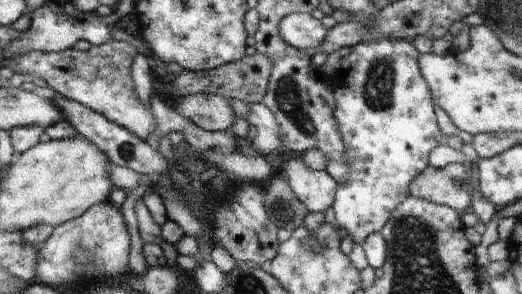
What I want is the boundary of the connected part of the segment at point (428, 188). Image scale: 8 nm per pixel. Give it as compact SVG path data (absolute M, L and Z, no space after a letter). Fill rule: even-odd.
M450 163L442 168L428 166L409 184L409 194L437 205L450 207L457 213L464 213L464 210L470 206L470 180L462 163Z

